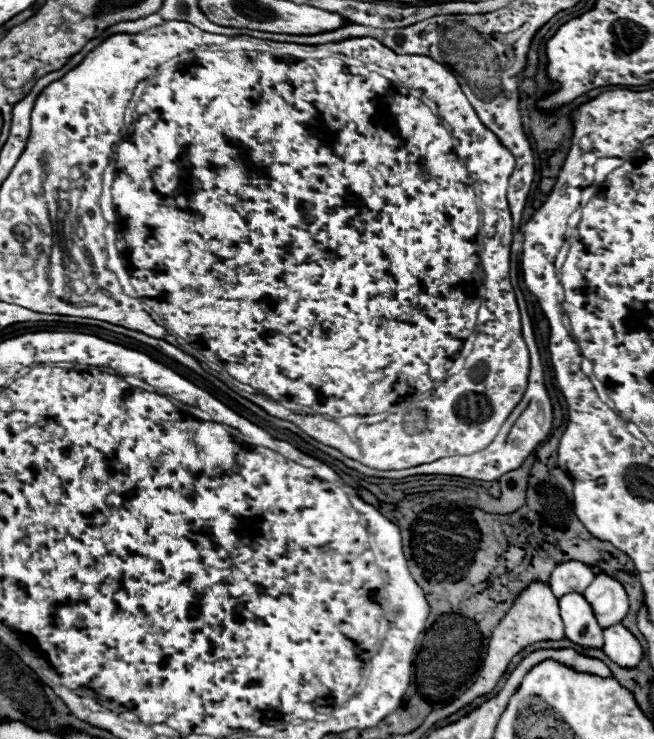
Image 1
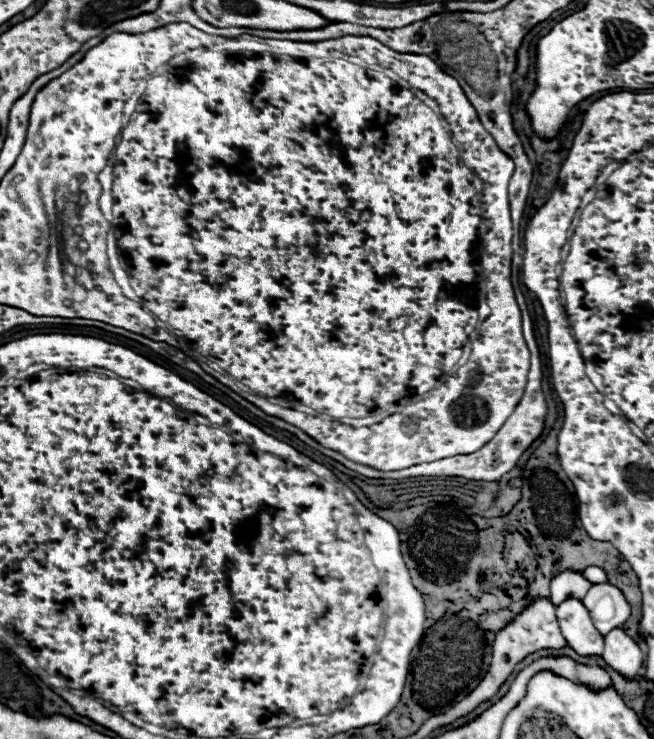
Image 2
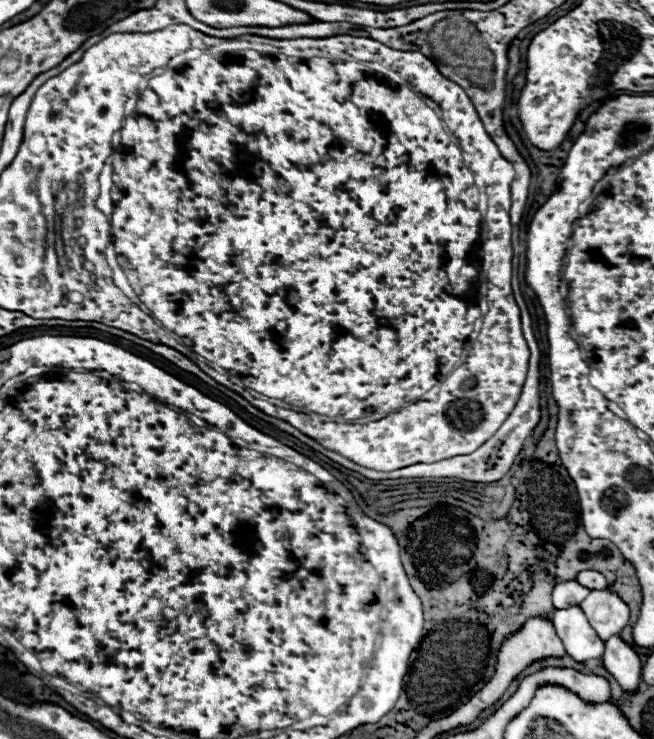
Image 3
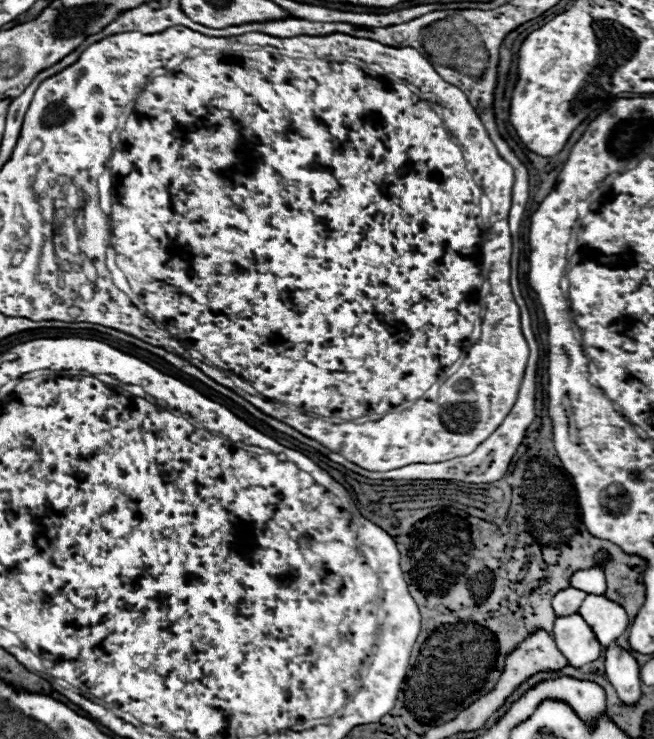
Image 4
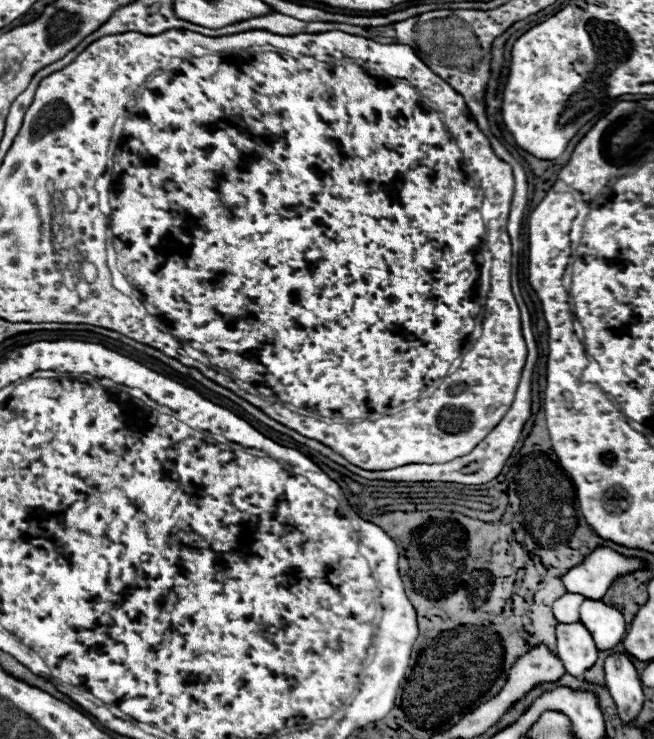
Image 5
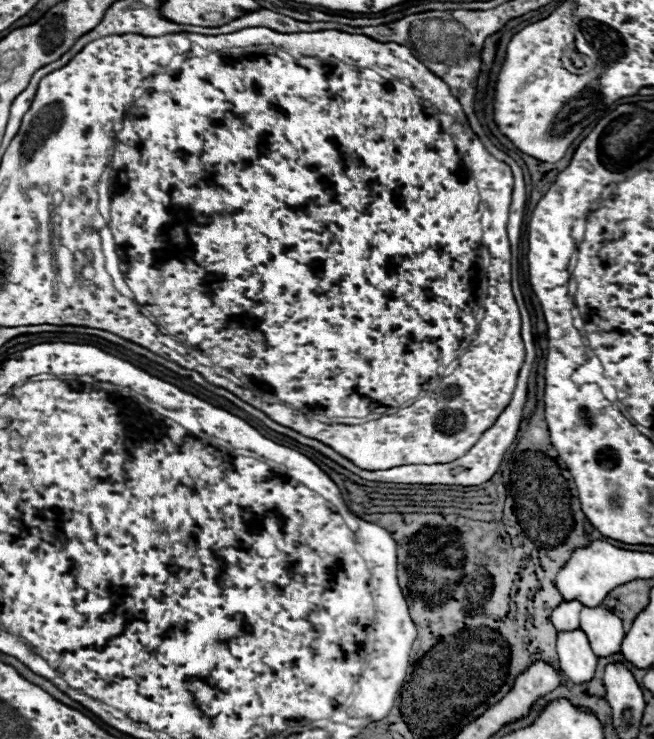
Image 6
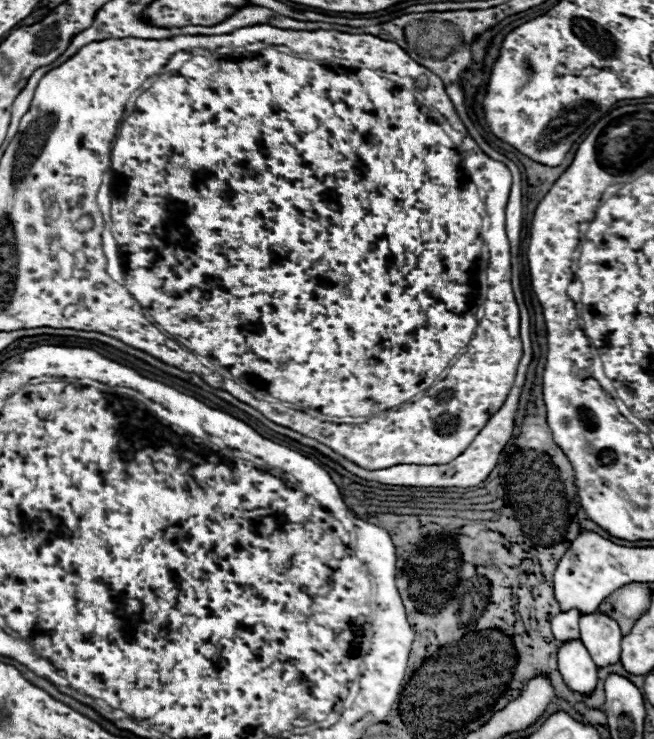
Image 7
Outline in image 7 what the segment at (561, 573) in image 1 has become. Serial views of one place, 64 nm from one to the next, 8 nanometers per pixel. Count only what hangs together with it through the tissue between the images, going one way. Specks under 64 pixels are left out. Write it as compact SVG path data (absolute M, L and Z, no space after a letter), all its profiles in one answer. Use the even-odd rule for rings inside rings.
M574 608L568 612L558 612L552 618L552 632L554 632L554 638L558 644L572 640L572 638L580 638L578 620L580 620L580 612Z

